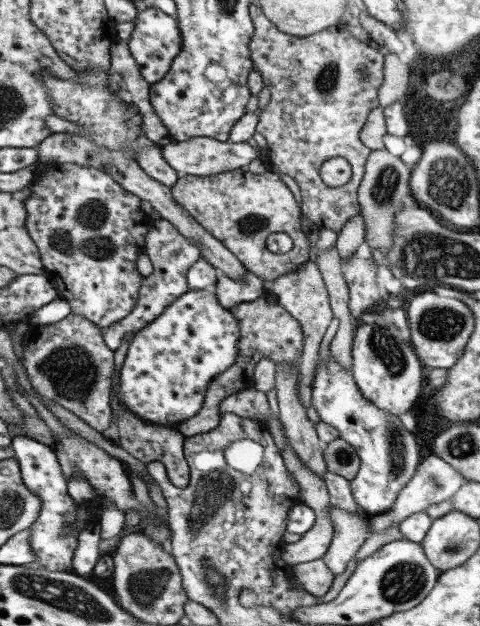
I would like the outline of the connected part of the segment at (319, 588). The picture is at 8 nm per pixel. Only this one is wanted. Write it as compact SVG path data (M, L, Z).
M322 559L295 564L292 572L294 580L300 584L301 588L317 598L320 598L329 589L334 578Z

